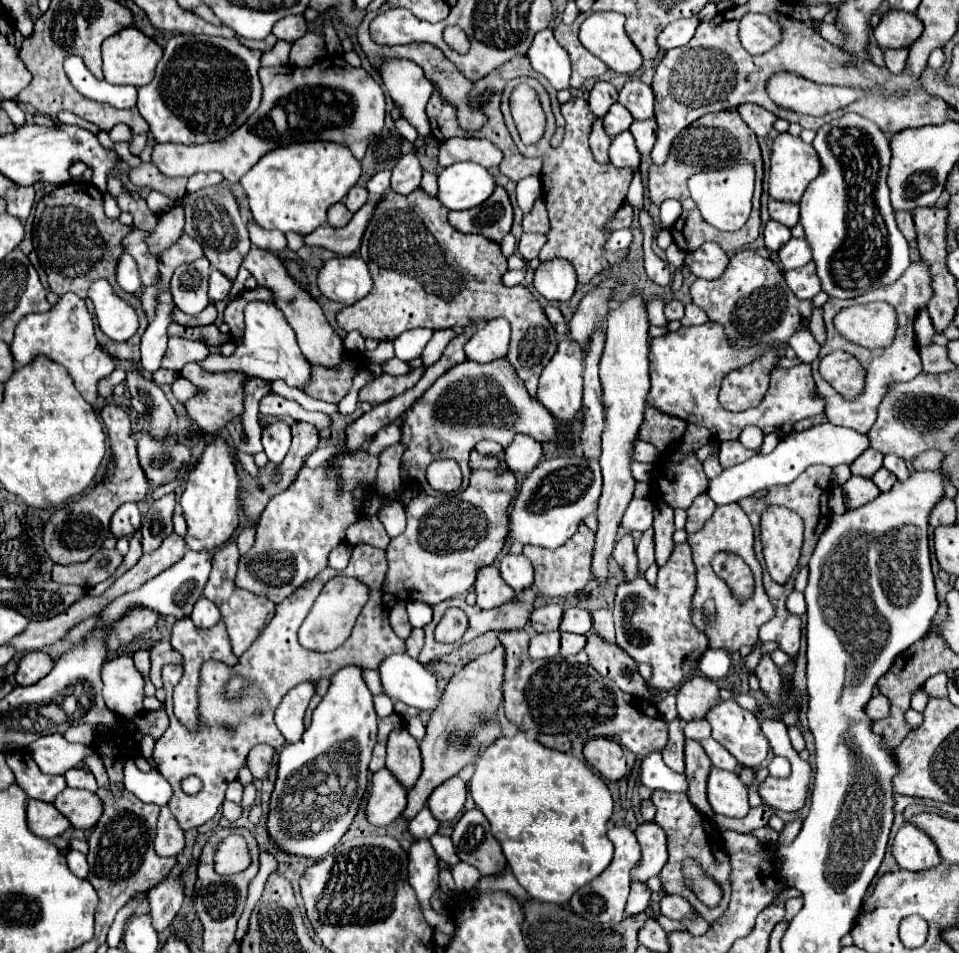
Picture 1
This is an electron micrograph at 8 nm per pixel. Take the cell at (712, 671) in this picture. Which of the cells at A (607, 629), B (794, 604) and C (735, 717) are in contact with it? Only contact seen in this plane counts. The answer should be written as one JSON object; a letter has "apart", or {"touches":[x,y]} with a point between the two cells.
{"A":"apart","B":"apart","C":"apart"}

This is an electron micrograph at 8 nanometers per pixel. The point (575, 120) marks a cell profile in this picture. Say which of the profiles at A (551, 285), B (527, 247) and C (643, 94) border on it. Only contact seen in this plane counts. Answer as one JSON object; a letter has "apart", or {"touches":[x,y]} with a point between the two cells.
{"A":{"touches":[568,262]},"B":{"touches":[542,246]},"C":"apart"}

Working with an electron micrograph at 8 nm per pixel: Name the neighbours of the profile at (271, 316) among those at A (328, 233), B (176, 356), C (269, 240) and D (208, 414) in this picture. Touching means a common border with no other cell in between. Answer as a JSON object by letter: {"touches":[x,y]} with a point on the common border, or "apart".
{"A":"apart","B":{"touches":[204,357]},"C":"apart","D":{"touches":[222,371]}}

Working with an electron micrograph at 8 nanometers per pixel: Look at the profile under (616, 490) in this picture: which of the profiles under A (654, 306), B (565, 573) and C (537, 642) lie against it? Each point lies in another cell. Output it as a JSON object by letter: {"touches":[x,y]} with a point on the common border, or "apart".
{"A":{"touches":[647,314]},"B":{"touches":[592,554]},"C":"apart"}

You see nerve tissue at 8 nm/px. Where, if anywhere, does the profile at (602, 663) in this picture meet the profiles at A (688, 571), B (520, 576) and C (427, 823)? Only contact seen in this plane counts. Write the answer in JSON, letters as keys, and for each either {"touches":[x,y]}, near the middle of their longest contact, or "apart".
{"A":{"touches":[627,652]},"B":"apart","C":"apart"}

